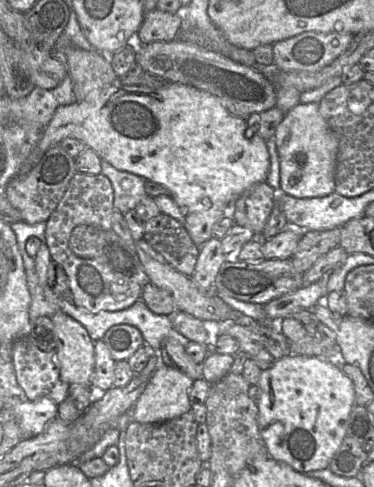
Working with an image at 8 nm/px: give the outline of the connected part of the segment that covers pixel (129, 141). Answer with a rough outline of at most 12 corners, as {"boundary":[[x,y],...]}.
{"boundary":[[118,83],[58,107],[17,175],[81,140],[184,212],[266,182],[209,92]]}

